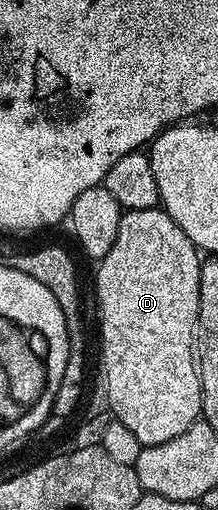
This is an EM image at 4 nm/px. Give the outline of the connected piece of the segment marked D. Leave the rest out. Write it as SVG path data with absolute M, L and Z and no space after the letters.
M158 206L147 210L125 210L121 213L119 234L115 234L115 246L107 250L107 254L96 265L97 268L97 304L101 307L101 368L105 371L105 392L109 395L107 408L135 438L139 438L142 446L150 448L163 442L171 442L171 438L183 434L187 426L198 423L201 416L201 373L195 359L195 333L197 331L197 315L199 314L199 270L201 269L202 253L175 226L175 222L165 209Z

